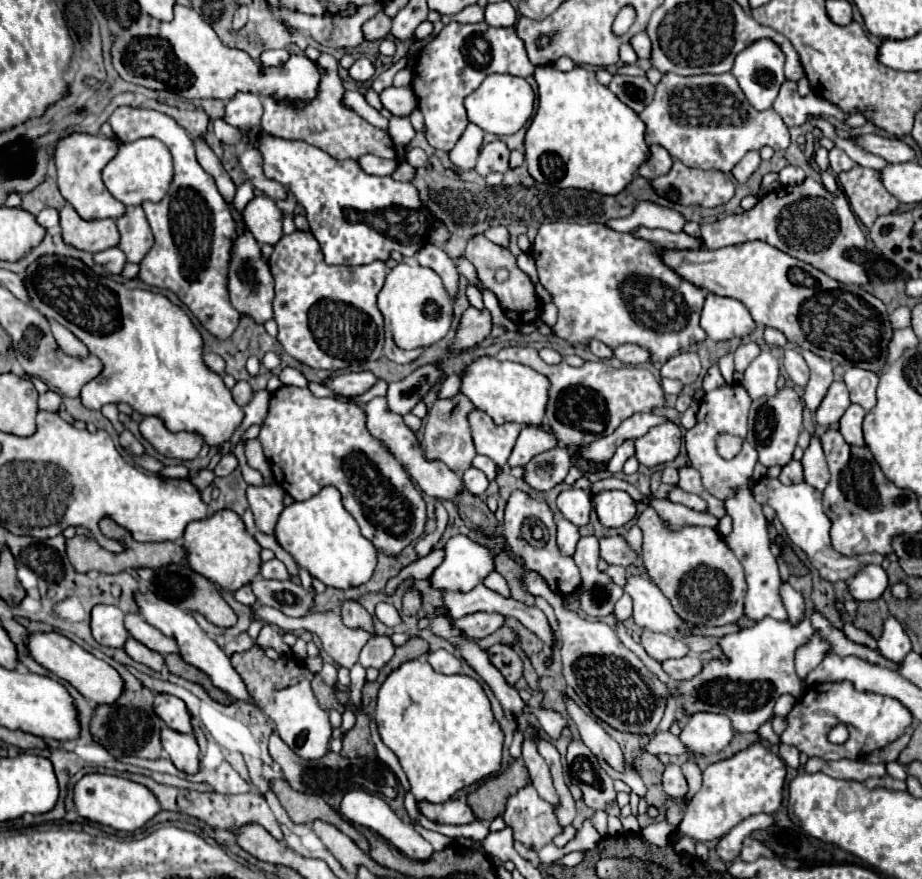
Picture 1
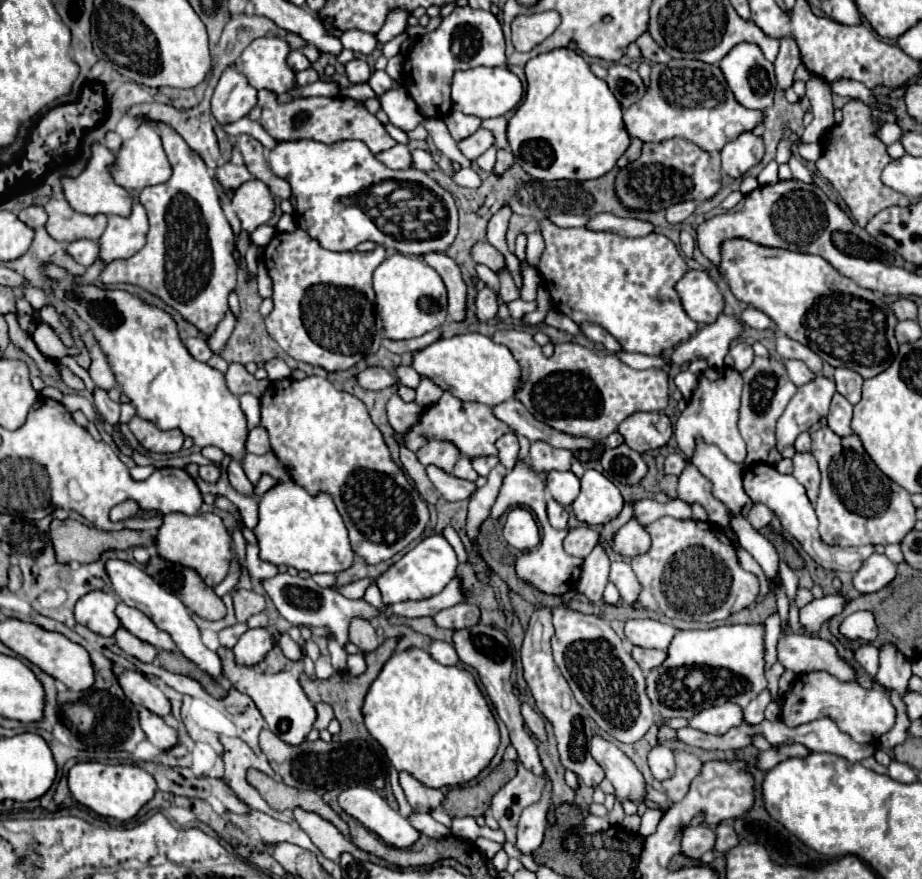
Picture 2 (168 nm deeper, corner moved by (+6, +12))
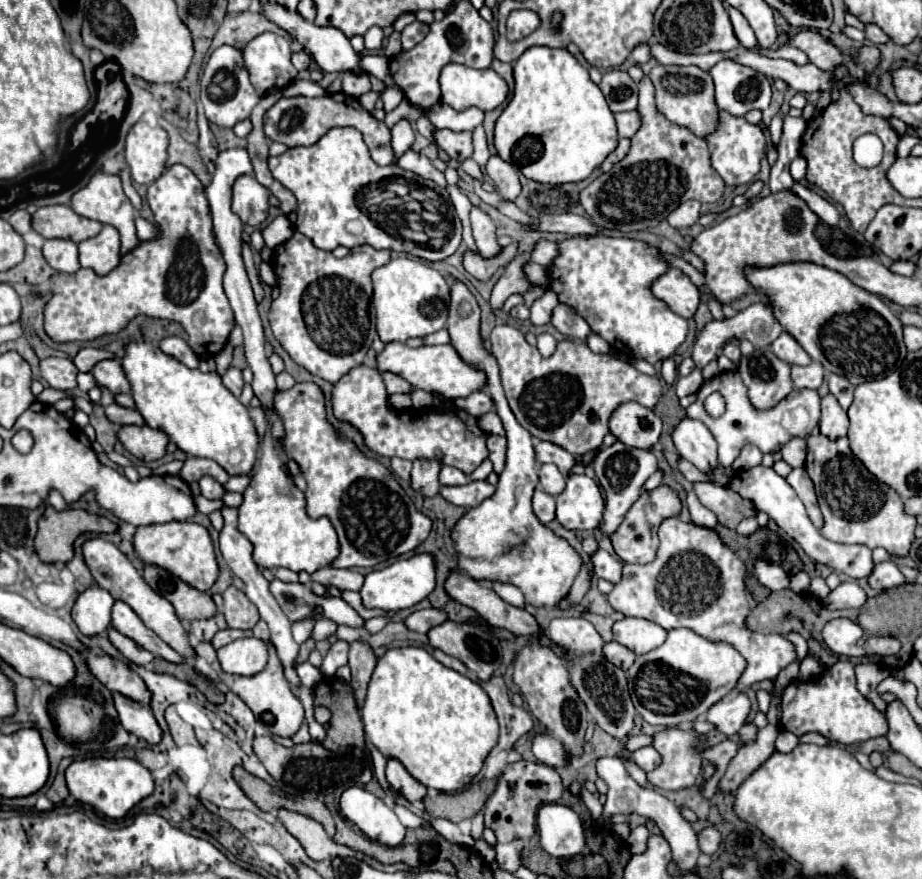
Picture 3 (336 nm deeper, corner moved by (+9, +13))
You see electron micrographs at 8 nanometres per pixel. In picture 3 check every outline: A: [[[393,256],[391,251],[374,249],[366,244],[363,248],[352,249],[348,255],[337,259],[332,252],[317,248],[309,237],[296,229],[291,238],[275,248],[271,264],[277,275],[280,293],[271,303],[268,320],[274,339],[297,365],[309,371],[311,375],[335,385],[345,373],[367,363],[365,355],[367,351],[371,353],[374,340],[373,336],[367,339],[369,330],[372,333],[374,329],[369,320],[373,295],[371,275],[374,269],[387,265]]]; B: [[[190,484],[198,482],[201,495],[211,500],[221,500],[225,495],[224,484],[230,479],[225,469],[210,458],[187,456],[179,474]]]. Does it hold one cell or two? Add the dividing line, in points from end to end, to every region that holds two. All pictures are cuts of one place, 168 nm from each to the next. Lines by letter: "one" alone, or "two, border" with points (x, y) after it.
A: one
B: two, border (197, 481), (202, 476), (208, 475), (223, 485)

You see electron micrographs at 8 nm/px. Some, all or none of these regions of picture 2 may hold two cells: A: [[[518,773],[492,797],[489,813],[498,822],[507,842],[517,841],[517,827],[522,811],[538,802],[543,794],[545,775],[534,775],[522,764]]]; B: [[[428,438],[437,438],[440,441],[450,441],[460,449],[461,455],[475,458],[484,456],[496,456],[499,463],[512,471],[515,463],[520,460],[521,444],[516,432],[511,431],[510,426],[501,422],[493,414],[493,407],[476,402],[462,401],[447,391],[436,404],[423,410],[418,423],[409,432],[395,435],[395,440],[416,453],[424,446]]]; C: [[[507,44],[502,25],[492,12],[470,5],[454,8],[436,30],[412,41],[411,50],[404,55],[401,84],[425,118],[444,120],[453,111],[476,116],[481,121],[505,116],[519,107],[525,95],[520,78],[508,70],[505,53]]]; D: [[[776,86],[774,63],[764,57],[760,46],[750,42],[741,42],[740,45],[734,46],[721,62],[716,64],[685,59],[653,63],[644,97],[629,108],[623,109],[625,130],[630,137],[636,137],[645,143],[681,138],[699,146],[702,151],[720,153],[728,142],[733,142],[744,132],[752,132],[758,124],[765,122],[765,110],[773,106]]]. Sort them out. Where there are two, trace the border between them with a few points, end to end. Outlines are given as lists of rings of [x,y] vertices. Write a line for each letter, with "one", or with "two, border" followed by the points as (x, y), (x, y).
A: one
B: two, border (510, 431), (504, 433), (495, 442), (497, 456)
C: two, border (506, 67), (478, 65), (469, 69), (458, 70), (452, 76), (450, 86), (453, 110)
D: two, border (719, 63), (718, 67), (723, 73), (723, 77), (733, 96), (742, 105), (764, 111)

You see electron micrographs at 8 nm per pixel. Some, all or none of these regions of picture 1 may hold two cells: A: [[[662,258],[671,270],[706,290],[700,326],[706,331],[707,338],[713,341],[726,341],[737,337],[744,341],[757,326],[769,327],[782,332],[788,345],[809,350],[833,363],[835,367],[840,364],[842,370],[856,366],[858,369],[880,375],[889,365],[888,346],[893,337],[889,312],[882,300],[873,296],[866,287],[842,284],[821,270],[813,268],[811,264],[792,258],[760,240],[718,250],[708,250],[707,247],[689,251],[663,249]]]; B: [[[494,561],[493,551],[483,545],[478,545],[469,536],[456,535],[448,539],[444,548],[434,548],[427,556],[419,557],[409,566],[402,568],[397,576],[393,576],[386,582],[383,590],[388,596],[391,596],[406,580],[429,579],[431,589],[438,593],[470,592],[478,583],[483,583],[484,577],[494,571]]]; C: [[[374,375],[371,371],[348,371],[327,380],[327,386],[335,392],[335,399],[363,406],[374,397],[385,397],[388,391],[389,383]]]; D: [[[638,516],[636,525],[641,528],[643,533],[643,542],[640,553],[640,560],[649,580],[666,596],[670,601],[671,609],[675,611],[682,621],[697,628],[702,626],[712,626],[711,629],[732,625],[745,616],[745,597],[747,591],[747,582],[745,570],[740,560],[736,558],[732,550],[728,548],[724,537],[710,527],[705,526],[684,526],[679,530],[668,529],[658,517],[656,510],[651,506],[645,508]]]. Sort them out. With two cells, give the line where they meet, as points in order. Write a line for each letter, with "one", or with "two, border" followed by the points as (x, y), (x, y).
A: two, border (707, 293), (716, 293), (737, 299), (757, 325)
B: two, border (443, 548), (442, 559), (429, 573), (429, 578)
C: two, border (378, 378), (371, 387), (360, 395), (349, 397), (339, 393), (336, 394)
D: one

